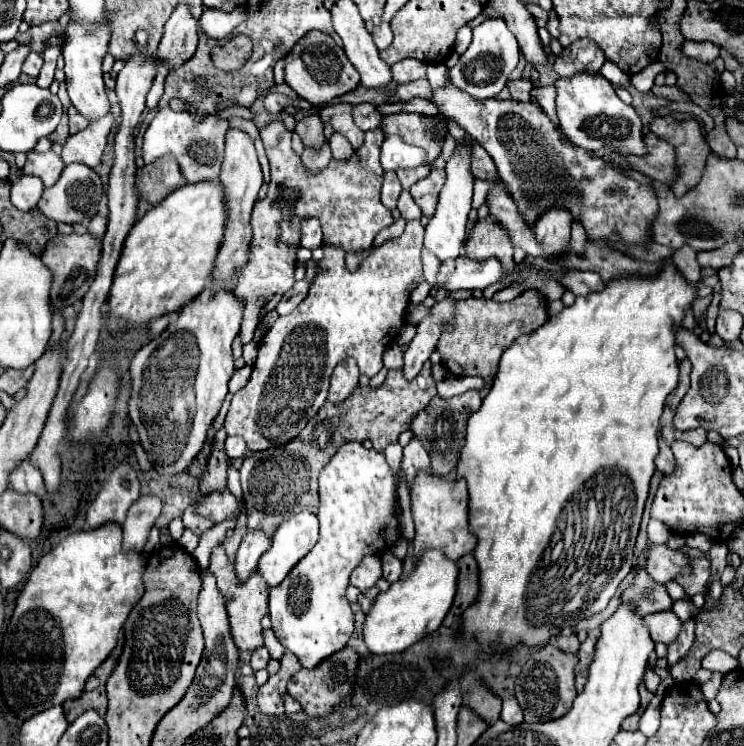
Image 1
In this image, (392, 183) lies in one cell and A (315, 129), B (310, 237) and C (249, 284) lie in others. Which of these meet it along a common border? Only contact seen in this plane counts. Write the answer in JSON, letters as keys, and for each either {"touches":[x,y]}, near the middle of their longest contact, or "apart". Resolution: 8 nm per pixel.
{"A":"apart","B":"apart","C":{"touches":[379,194]}}

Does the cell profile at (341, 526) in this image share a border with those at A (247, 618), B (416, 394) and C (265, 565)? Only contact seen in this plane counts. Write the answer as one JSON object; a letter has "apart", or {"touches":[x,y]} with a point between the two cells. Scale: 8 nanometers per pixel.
{"A":{"touches":[267,600]},"B":{"touches":[325,465]},"C":{"touches":[304,556]}}

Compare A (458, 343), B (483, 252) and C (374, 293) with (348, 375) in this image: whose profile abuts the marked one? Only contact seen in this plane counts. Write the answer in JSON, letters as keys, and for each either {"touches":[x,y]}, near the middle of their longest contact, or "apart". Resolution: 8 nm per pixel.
{"A":"apart","B":"apart","C":{"touches":[336,366]}}

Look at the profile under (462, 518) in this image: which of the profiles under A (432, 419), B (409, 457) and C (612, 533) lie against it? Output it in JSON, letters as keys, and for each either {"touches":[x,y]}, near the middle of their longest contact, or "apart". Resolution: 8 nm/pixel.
{"A":{"touches":[438,474]},"B":{"touches":[417,474]},"C":{"touches":[469,513]}}

